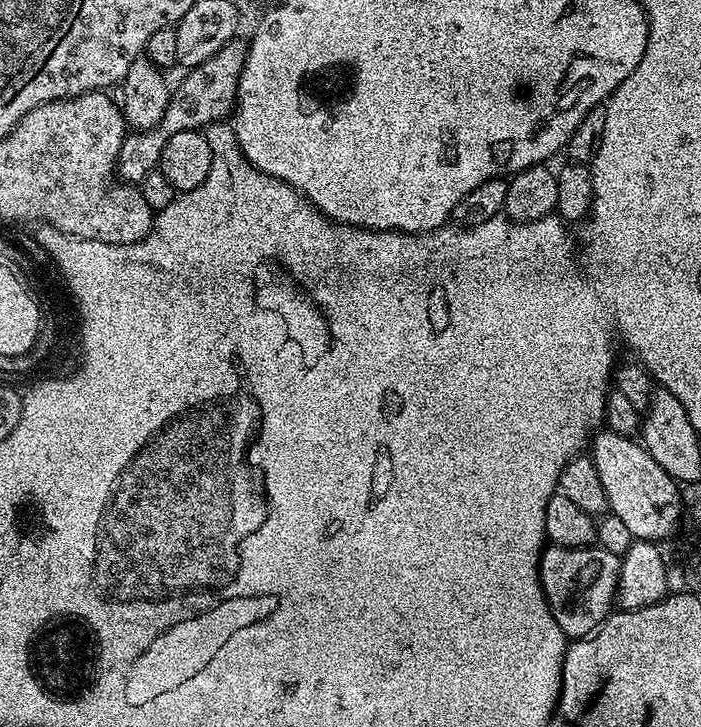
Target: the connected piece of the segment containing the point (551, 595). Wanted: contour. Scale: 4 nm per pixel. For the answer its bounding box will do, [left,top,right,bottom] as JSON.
[540,544,620,640]

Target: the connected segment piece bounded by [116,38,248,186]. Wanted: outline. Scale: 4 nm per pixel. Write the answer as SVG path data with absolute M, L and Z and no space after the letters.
M243 39L226 42L214 58L206 58L197 68L183 73L184 81L172 88L172 97L166 106L166 114L152 128L132 130L125 135L122 150L116 163L117 177L125 184L139 186L146 174L157 171L162 146L174 134L182 130L204 130L208 125L223 121L233 115L236 106L236 91L240 85L240 75L248 57L248 46Z

